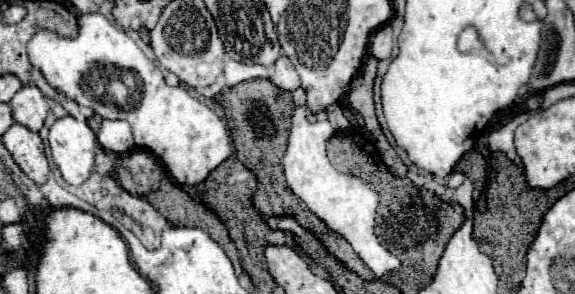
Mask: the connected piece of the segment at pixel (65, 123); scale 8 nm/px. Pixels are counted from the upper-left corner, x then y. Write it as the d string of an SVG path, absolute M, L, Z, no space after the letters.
M73 116L59 118L49 130L49 144L63 178L73 186L83 184L95 164L95 132L87 122Z

